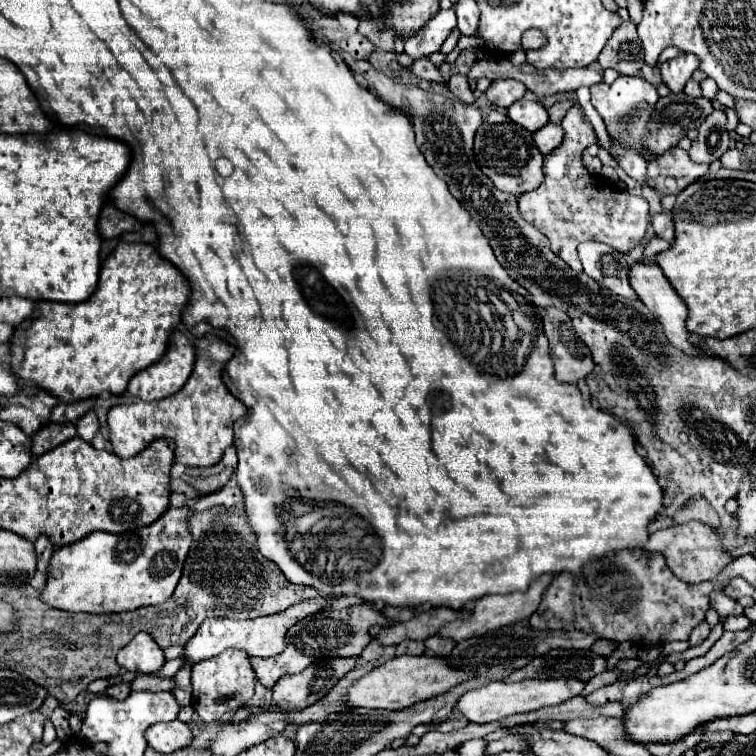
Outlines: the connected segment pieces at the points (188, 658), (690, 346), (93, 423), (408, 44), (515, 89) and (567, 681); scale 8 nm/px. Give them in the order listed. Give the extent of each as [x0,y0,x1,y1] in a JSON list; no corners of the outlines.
[[183,598,325,668],[631,264,699,356],[75,410,99,442],[405,8,457,58],[485,80,527,108],[457,678,583,722]]

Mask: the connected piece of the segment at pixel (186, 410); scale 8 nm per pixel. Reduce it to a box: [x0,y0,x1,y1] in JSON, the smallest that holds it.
[109,334,247,468]

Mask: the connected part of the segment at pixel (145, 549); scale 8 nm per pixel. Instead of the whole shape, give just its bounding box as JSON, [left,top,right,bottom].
[41,506,193,614]

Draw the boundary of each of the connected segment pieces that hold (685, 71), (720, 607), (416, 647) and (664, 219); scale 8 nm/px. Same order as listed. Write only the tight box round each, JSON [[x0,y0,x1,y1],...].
[[661,52,701,92],[711,590,743,620],[397,640,425,656],[651,212,675,244]]

